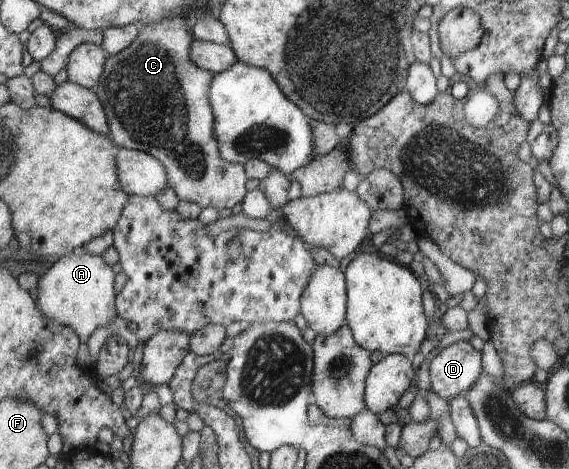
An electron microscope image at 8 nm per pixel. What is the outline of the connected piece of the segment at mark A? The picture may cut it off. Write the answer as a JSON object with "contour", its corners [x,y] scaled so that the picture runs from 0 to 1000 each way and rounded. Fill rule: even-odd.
{"contour":[[[148,527],[107,546],[69,591],[63,648],[90,689],[130,704],[146,731],[170,697],[188,697],[202,680],[202,582],[178,546],[156,542]]]}

